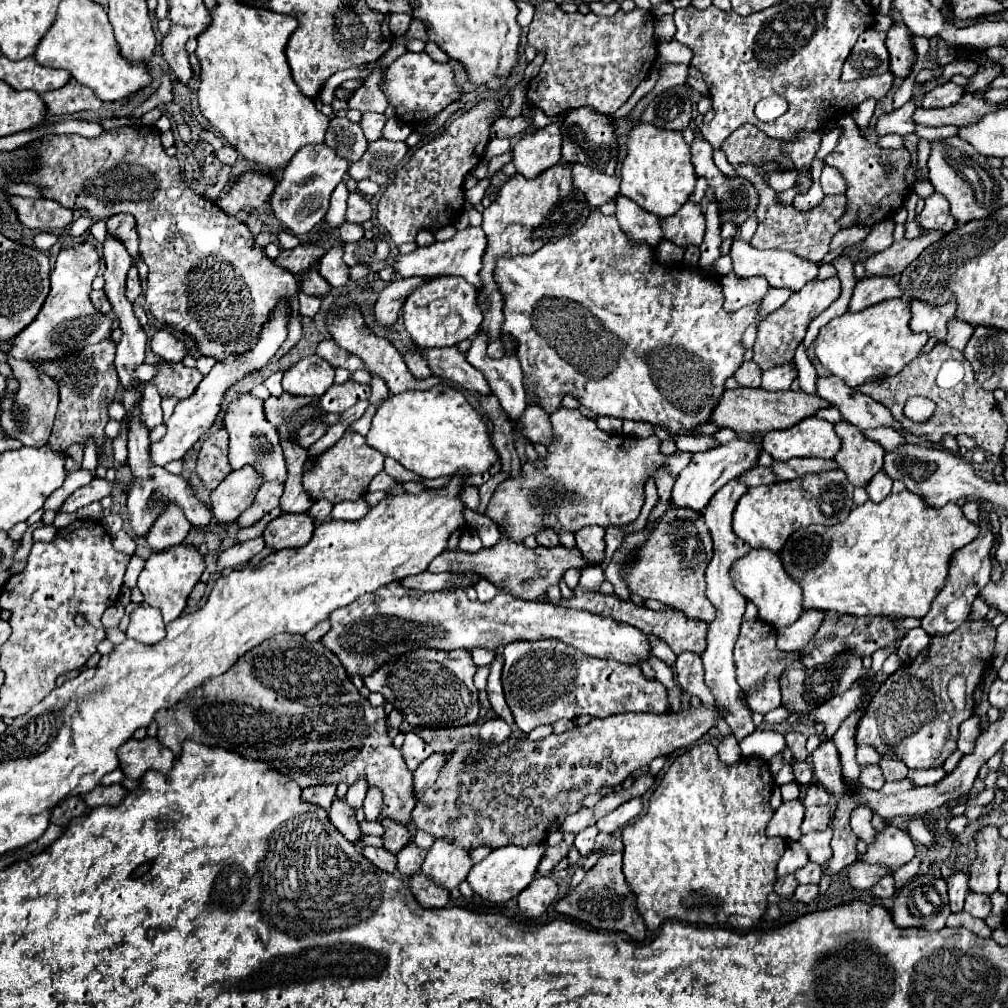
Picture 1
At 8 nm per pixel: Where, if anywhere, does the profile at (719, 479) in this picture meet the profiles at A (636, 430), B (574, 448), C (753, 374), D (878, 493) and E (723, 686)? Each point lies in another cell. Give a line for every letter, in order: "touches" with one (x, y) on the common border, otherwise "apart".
A: apart
B: touches (685, 466)
C: apart
D: apart
E: touches (718, 490)

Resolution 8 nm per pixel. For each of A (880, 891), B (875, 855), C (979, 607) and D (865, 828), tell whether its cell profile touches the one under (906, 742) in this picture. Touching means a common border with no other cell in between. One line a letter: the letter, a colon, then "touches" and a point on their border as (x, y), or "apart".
A: apart
B: apart
C: touches (976, 621)
D: apart

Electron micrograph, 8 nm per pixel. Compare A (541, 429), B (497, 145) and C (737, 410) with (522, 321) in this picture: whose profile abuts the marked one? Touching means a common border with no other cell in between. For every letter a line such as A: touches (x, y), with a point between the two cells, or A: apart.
A: touches (543, 408)
B: apart
C: touches (717, 405)

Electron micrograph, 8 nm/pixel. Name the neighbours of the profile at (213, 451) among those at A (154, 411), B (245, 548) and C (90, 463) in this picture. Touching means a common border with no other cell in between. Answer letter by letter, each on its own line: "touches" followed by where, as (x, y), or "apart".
A: apart
B: apart
C: apart

